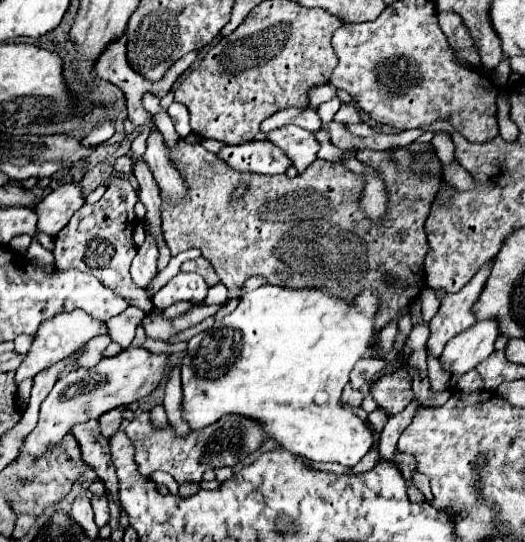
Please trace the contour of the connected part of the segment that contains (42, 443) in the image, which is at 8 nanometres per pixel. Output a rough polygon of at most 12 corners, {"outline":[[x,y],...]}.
{"outline":[[140,347],[56,381],[22,453],[150,395],[168,353]]}

